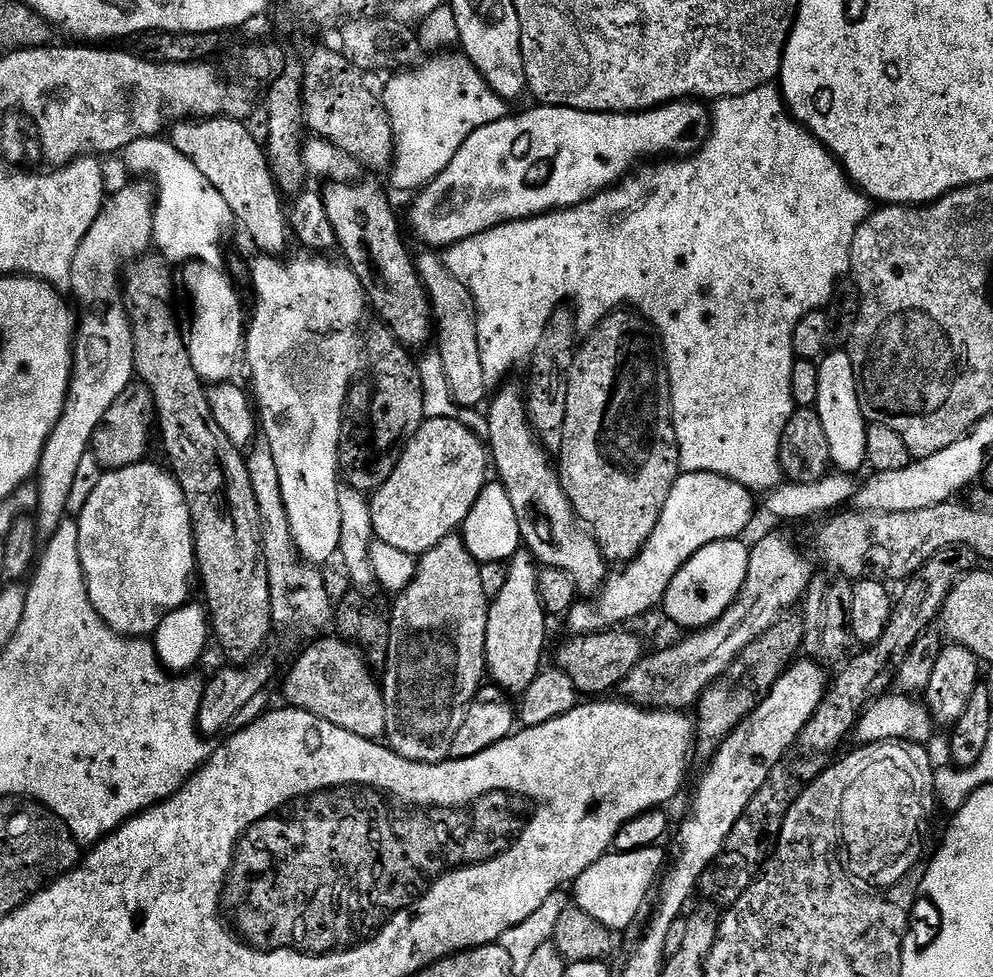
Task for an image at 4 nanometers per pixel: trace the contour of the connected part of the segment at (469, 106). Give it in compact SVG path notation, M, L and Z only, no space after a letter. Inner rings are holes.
M436 54L424 65L413 67L403 74L396 74L382 91L382 103L392 127L392 184L396 188L412 188L430 183L442 170L448 168L462 142L487 124L503 120L509 115L510 108L506 101L493 91L492 87L482 78L482 74L463 54Z

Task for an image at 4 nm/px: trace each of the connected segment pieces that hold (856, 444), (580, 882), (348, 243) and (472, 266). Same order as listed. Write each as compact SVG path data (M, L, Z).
M829 351L827 355L819 361L819 372L817 374L817 398L815 402L818 418L822 418L822 430L826 430L826 442L830 446L831 467L838 472L849 474L859 473L860 467L865 467L868 455L866 454L866 434L868 424L862 414L862 406L858 402L858 390L856 389L856 379L854 378L854 366L850 362L847 351Z
M654 847L643 848L637 852L605 854L602 859L594 862L575 880L575 907L581 908L586 914L590 914L590 918L594 918L613 933L619 934L623 928L630 927L635 922L636 915L643 910L644 899L647 898L648 891L651 888L653 891L662 869L665 867L666 856L664 860L660 851L659 847Z
M332 182L322 192L326 218L330 220L336 235L339 251L344 251L343 259L356 271L356 277L362 282L367 303L377 312L379 323L392 331L392 337L405 349L420 348L429 343L434 332L434 317L428 293L420 280L420 273L414 270L414 256L408 253L406 245L400 241L400 228L396 225L396 216L388 205L388 200L376 188L357 182Z
M764 84L746 94L715 101L713 108L716 109L711 109L710 112L708 138L699 152L637 167L612 187L605 188L572 208L500 224L474 238L452 245L443 253L442 259L457 280L468 288L468 295L474 305L480 362L484 379L488 382L503 381L503 376L515 364L523 365L529 359L539 335L549 321L548 315L559 304L573 304L576 307L576 320L584 330L591 329L601 323L605 316L623 308L635 310L641 317L644 315L656 327L656 332L664 343L664 364L668 367L668 388L672 391L672 428L676 431L676 444L680 447L679 467L684 472L713 472L738 482L753 493L764 494L782 483L780 443L792 413L797 409L792 391L792 334L803 316L827 309L833 303L831 300L836 292L836 283L840 276L847 277L852 267L852 249L858 240L860 223L870 215L870 200L848 179L836 157L804 125L796 123L784 103L779 87Z

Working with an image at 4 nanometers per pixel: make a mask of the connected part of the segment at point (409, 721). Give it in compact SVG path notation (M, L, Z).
M450 535L419 557L415 578L393 600L396 601L392 604L392 616L387 617L388 652L382 664L383 739L387 747L398 753L403 760L413 760L419 764L439 762L448 756L448 744L452 740L449 729L453 727L461 709L476 699L476 694L482 687L480 679L485 679L486 676L484 647L490 598L482 590L480 564L466 550L459 535Z

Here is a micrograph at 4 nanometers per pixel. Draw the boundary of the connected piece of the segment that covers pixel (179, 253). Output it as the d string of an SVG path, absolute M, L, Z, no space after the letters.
M142 136L122 149L125 166L137 172L140 175L137 177L147 178L154 185L152 238L155 251L173 265L195 262L219 269L226 260L224 235L234 224L232 212L194 162L167 139L160 139Z

